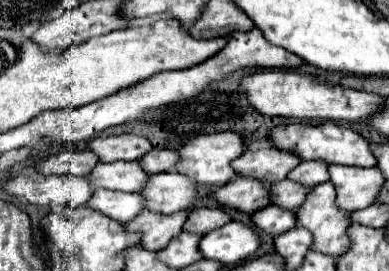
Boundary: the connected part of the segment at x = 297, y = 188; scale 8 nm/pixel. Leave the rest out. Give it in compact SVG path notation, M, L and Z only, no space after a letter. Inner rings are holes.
M289 178L271 186L273 204L277 204L281 208L287 208L287 210L297 210L305 202L305 196L309 192L311 192L309 186L303 186L299 182L289 180Z

